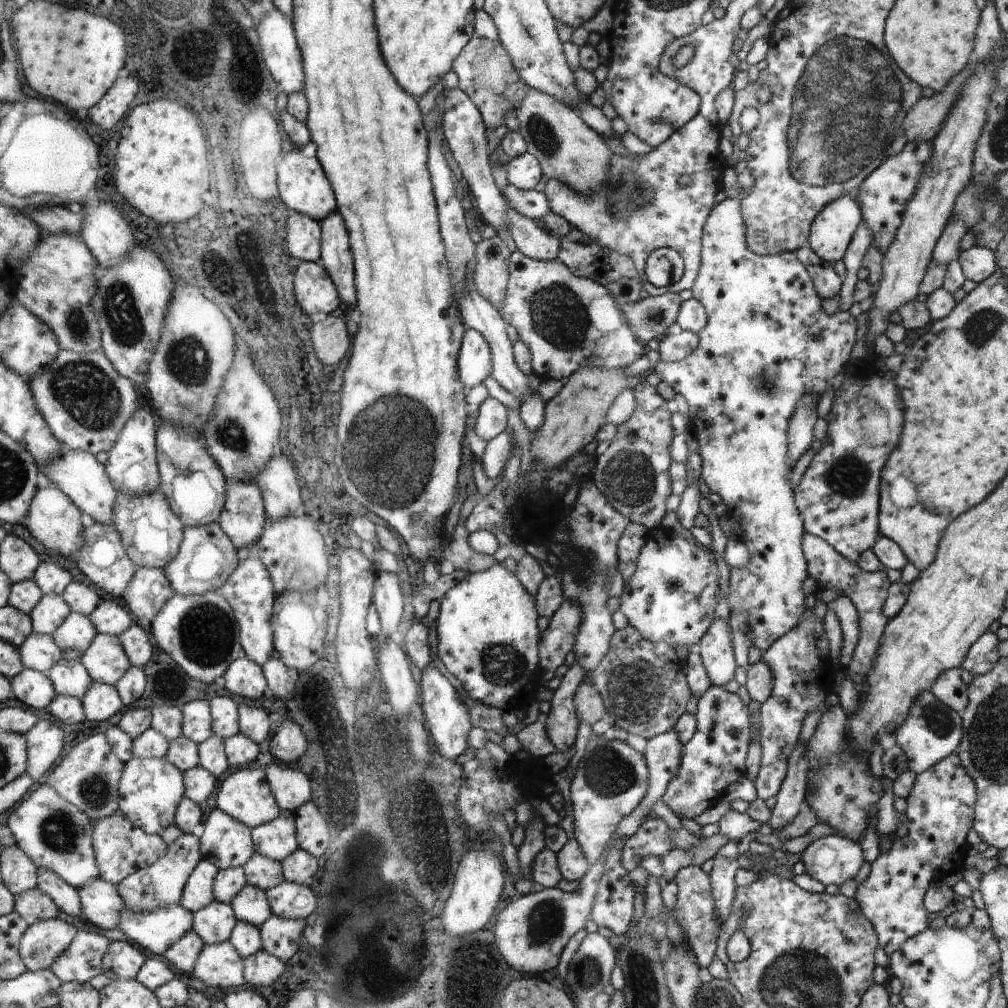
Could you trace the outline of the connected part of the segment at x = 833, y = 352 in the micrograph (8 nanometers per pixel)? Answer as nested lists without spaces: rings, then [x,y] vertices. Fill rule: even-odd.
[[[725,199],[718,205],[711,208],[711,214],[707,216],[707,222],[703,226],[702,238],[702,266],[699,268],[699,276],[691,288],[693,297],[699,300],[707,312],[707,325],[698,333],[699,343],[695,352],[689,354],[683,361],[669,363],[659,361],[651,372],[655,372],[662,382],[672,386],[676,393],[682,394],[689,406],[690,420],[696,426],[694,434],[698,441],[698,449],[702,458],[702,470],[699,475],[708,485],[709,492],[716,492],[726,504],[728,512],[733,517],[739,517],[741,523],[741,535],[737,540],[744,543],[750,552],[750,560],[743,568],[732,567],[728,584],[728,594],[726,600],[728,608],[731,610],[743,611],[749,620],[749,631],[753,644],[762,652],[770,648],[772,644],[778,642],[782,635],[786,635],[794,627],[798,626],[799,620],[804,614],[804,592],[802,592],[802,582],[808,578],[806,574],[805,553],[803,552],[803,536],[806,534],[806,526],[803,524],[803,517],[796,508],[790,478],[793,466],[789,463],[789,440],[787,439],[788,422],[790,416],[798,410],[799,400],[807,393],[814,393],[818,398],[825,391],[828,385],[833,385],[833,378],[836,373],[843,369],[850,369],[853,362],[857,359],[854,354],[856,344],[856,329],[858,324],[856,318],[852,317],[848,311],[836,312],[828,315],[823,311],[823,304],[815,289],[814,280],[810,280],[810,273],[807,267],[798,257],[798,252],[783,252],[777,255],[760,255],[753,253],[747,244],[745,226],[742,218],[742,204],[740,200]]]

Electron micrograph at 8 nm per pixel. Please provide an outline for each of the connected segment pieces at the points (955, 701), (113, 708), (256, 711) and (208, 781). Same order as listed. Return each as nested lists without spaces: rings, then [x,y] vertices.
[[[951,669],[944,671],[936,680],[931,691],[944,704],[955,709],[960,715],[964,712],[967,705],[967,683],[960,676],[962,669]]]
[[[94,682],[87,694],[81,698],[85,718],[88,720],[106,720],[120,712],[123,699],[118,689],[112,685]]]
[[[241,700],[239,703],[239,732],[259,746],[270,734],[269,713],[255,702]]]
[[[200,765],[184,771],[183,776],[184,788],[186,789],[186,796],[184,797],[188,797],[201,808],[204,818],[203,822],[205,822],[205,818],[212,810],[208,806],[208,800],[210,800],[210,796],[216,790],[216,779]]]

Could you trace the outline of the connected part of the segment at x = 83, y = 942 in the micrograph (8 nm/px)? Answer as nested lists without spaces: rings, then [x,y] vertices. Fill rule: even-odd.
[[[77,931],[70,946],[50,965],[62,983],[88,983],[103,972],[102,959],[111,941],[102,934]]]

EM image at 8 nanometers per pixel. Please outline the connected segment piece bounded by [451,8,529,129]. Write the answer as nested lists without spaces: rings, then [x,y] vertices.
[[[483,8],[476,11],[474,34],[467,46],[459,52],[451,69],[458,77],[457,87],[463,89],[479,107],[484,124],[489,129],[505,124],[504,116],[509,110],[516,112],[529,91],[528,84],[522,80],[507,49],[503,47],[494,18],[488,16]]]

